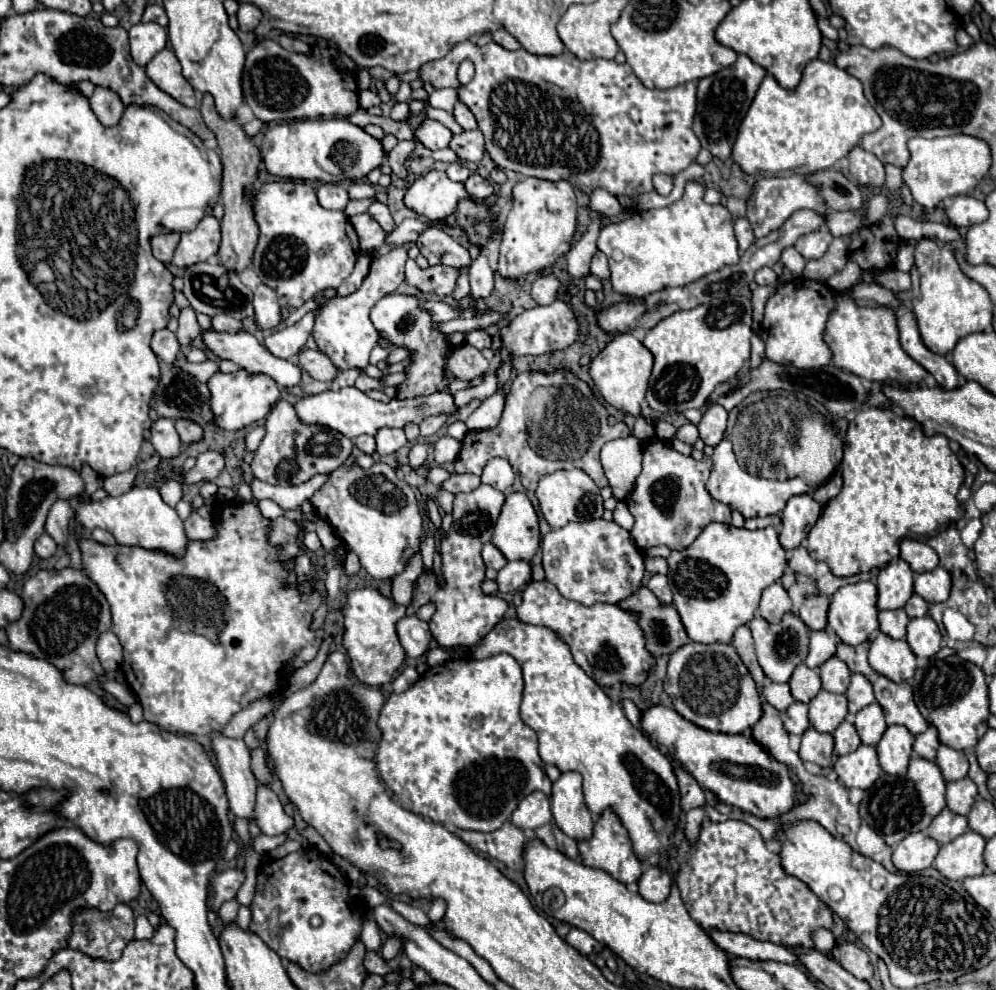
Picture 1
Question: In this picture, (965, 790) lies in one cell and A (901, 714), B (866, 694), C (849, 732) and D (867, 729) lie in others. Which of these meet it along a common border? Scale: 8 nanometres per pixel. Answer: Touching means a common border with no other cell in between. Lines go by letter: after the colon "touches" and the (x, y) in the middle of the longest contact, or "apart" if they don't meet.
A: apart
B: apart
C: apart
D: apart

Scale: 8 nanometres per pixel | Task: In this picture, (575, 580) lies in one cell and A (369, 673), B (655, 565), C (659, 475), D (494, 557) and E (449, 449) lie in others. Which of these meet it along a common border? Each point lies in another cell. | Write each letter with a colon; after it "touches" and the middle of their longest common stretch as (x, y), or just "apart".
A: apart
B: touches (644, 563)
C: touches (637, 548)
D: apart
E: apart

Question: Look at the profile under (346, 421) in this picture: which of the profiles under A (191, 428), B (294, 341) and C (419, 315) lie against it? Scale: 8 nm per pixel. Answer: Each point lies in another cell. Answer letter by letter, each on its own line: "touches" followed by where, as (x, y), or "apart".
A: apart
B: apart
C: touches (423, 395)

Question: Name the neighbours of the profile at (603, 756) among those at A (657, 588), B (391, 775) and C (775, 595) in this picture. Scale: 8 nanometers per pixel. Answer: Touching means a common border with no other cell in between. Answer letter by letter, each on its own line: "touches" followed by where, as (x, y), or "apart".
A: apart
B: touches (521, 698)
C: apart

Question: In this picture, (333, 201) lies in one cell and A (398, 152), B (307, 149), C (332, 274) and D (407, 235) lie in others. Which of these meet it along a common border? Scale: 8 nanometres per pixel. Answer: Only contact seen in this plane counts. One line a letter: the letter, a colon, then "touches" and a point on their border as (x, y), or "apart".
A: apart
B: touches (333, 183)
C: touches (325, 207)
D: apart

